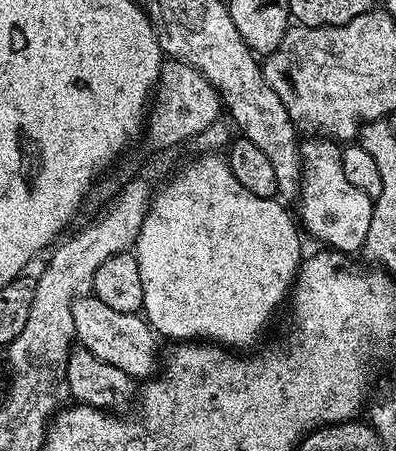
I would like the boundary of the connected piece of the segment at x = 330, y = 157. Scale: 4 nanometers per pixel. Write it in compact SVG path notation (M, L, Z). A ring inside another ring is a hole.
M308 138L301 143L300 158L304 169L300 175L298 220L303 231L307 235L309 232L320 243L317 245L327 246L334 252L356 254L363 249L366 234L370 234L373 200L362 194L362 190L356 189L351 182L346 182L341 151L341 145L337 141L327 138Z

